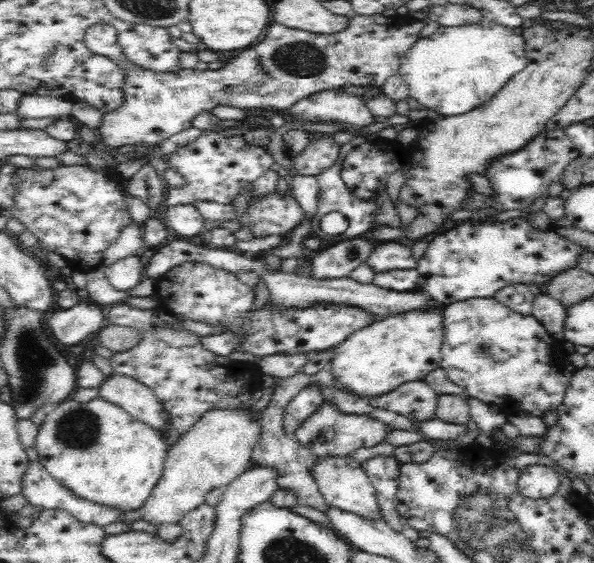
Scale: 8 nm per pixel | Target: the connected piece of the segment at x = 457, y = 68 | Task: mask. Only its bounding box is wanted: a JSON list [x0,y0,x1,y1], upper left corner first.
[398,19,525,117]

